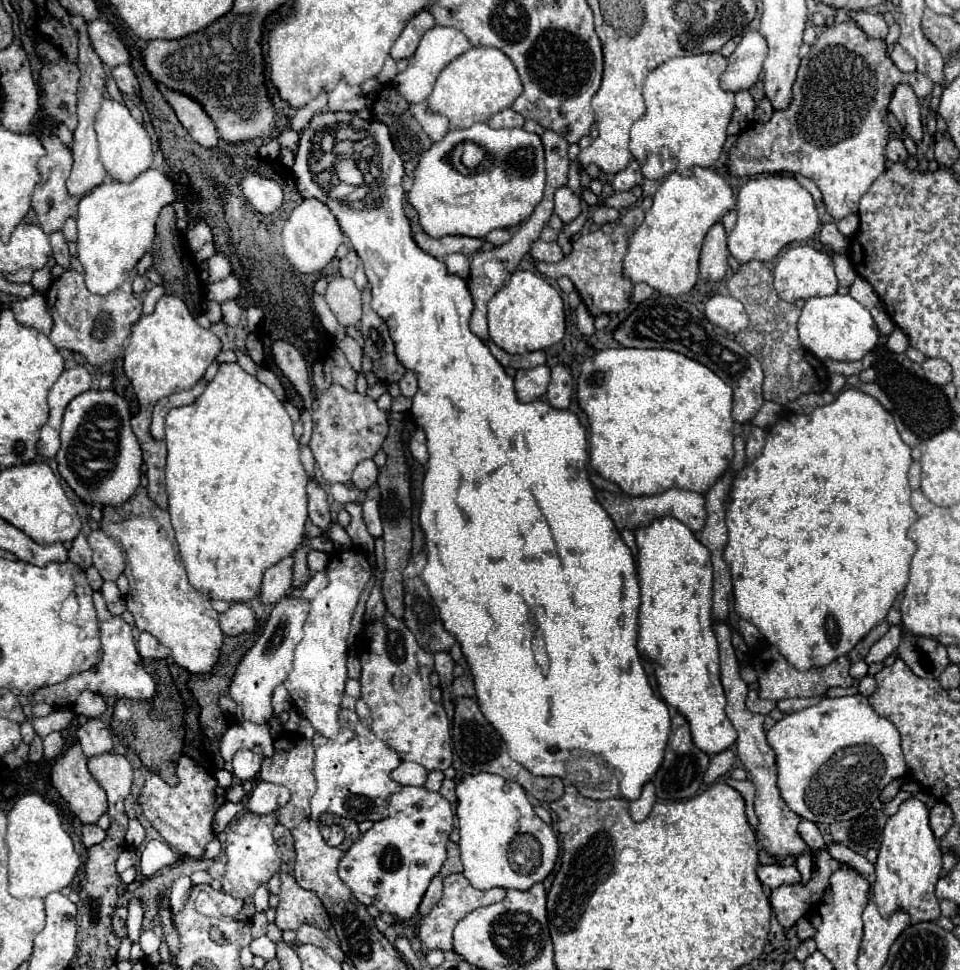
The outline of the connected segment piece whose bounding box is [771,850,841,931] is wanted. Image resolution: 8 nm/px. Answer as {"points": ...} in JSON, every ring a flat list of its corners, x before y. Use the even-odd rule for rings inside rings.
{"points":[[821,850,817,860,817,870,811,876,811,882,807,886,793,884,793,886,781,886,771,892,771,907,775,910,775,916,781,926,788,931,801,916,809,916,817,910,821,896,825,888,829,886,829,876,841,868,837,860,833,860,827,850]]}

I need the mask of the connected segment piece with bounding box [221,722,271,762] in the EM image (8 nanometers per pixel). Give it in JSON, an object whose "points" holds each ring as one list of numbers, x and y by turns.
{"points":[[251,722,235,724,221,738,221,756,225,758,225,762,231,762,235,752,239,752,243,748,253,748,255,744,259,744,257,738,269,738,269,742,271,742,269,728,251,724]]}

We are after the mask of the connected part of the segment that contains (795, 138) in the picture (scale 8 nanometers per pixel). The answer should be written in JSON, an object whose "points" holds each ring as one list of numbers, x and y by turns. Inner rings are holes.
{"points":[[843,22,827,26,823,34,815,40,809,54,801,60,797,82,793,86,793,102,787,110,779,110,767,124,751,124,737,140,729,152,729,172,731,176,747,178,753,174,775,174,775,172,795,172,811,178,823,194,825,210,835,222,851,212,857,212,859,198,871,188,871,184,885,170,885,146,889,140,889,126,885,120,885,110,889,96,897,84,909,84,917,96,925,98,933,90,933,80,921,72,905,74,897,70,891,58,885,56,885,42,869,38,855,22]]}

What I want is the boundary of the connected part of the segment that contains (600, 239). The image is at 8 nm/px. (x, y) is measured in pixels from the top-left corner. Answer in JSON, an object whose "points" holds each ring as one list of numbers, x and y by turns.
{"points":[[633,206,633,230,627,226,627,218,621,220,621,224,617,224,617,228,613,230,613,234,605,234,603,230,597,232,589,232,579,236,573,242,573,250,569,256,565,256,561,262,557,264,543,264,533,260,533,266,545,274,547,278,559,278,559,276,569,276,571,282,575,284,582,302,585,302,587,310,593,316,601,316,601,314,611,314,611,312,621,312,629,306,629,294,633,284,621,276,621,260,627,252,627,240,629,236,637,230,637,226,643,220,643,210,639,206]]}

